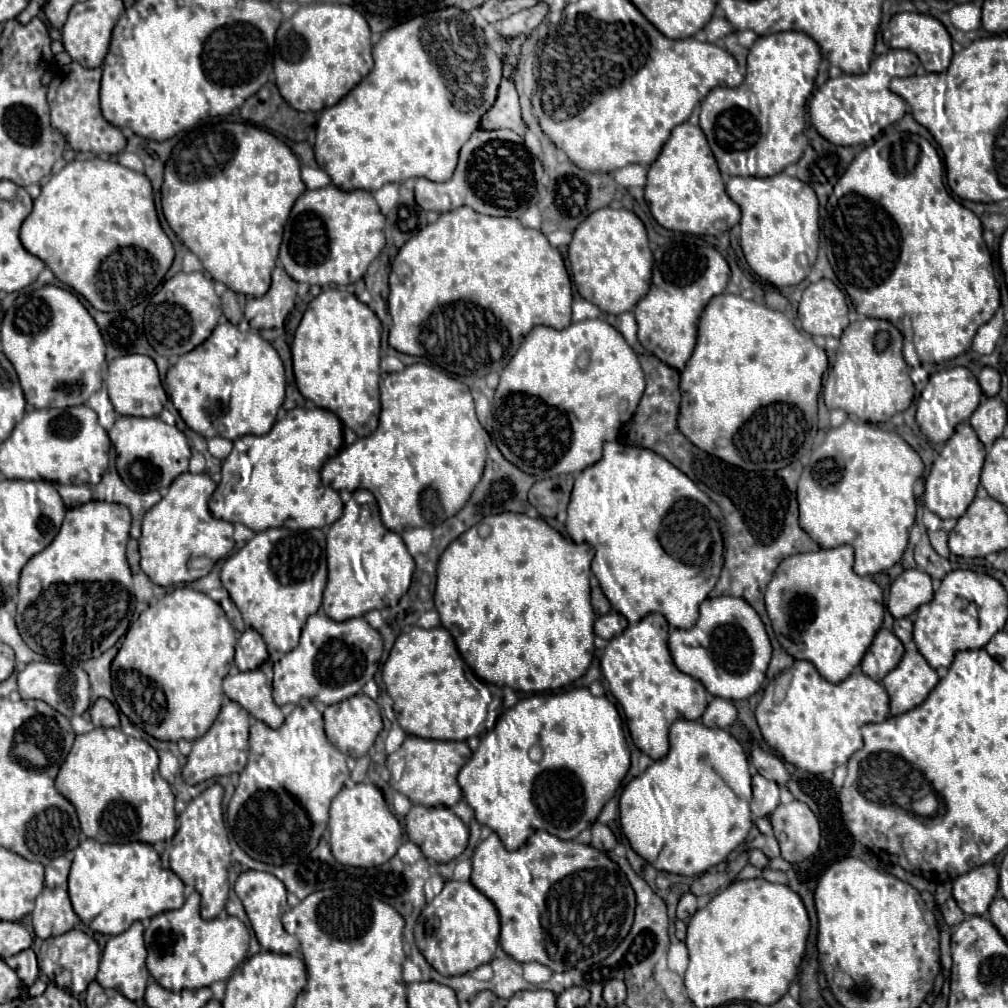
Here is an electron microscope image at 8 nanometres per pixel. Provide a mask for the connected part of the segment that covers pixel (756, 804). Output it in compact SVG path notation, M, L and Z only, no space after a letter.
M763 775L753 777L753 799L751 811L755 817L767 817L779 805L779 785L765 779Z

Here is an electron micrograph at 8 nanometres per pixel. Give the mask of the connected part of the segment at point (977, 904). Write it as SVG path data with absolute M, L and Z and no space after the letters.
M987 863L953 881L953 897L967 915L985 915L999 889L997 869Z

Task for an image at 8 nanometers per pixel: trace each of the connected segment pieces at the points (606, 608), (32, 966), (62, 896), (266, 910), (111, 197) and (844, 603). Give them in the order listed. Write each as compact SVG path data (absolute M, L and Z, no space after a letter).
M591 577L591 603L593 603L593 609L599 613L599 615L605 615L611 611L611 605L607 601L607 597L603 595L601 587L599 587L599 581L595 577Z
M25 949L25 951L21 951L21 953L17 953L17 955L9 957L9 959L5 959L5 963L11 969L15 969L15 973L19 975L19 979L27 987L31 987L37 981L37 977L39 977L38 961L35 953L33 953L33 949Z
M45 887L41 895L35 899L33 917L33 931L39 939L49 939L71 931L79 917L75 915L67 889L63 887Z
M245 871L239 875L239 879L235 883L235 893L243 901L243 907L251 921L251 927L263 949L269 949L273 953L299 951L299 941L283 929L281 920L283 913L287 911L287 891L285 885L275 875L263 873L263 871Z
M99 157L85 161L75 159L43 183L33 211L23 221L21 243L31 255L39 257L63 285L83 295L97 311L107 313L127 311L149 299L163 283L163 277L175 259L173 243L157 219L151 181L143 173Z
M851 545L783 559L765 591L765 607L782 648L793 659L811 661L829 683L841 683L861 663L885 613L881 587L853 571Z

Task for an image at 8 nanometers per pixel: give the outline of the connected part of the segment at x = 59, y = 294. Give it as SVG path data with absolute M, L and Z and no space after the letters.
M45 285L19 293L3 315L1 343L17 371L27 403L37 409L83 405L101 389L105 343L89 311L67 289Z

